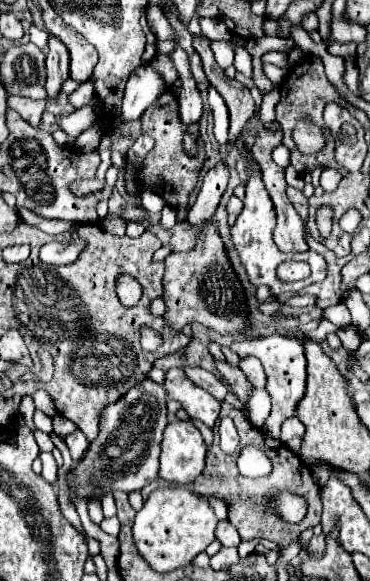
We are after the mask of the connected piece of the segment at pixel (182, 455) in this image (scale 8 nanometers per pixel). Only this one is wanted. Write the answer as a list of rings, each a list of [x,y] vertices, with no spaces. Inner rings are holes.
[[[191,420],[169,422],[161,442],[159,476],[167,482],[193,482],[205,468],[205,442]]]

